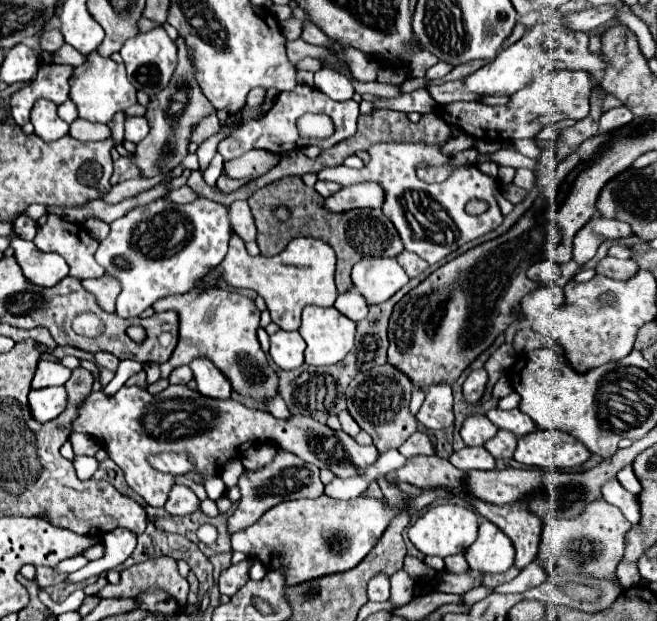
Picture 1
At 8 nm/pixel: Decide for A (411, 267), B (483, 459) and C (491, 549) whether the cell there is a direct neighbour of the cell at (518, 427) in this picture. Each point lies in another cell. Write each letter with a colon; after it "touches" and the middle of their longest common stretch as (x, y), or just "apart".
A: apart
B: apart
C: apart

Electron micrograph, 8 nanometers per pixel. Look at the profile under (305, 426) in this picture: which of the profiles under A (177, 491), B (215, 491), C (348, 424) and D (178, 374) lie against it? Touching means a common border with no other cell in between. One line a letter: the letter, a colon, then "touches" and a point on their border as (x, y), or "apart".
A: touches (168, 494)
B: touches (209, 477)
C: touches (347, 434)
D: touches (178, 383)

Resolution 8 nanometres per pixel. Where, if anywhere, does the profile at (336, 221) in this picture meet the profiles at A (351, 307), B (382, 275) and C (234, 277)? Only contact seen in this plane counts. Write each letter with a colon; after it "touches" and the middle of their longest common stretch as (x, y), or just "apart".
A: touches (346, 290)
B: touches (364, 258)
C: touches (313, 238)

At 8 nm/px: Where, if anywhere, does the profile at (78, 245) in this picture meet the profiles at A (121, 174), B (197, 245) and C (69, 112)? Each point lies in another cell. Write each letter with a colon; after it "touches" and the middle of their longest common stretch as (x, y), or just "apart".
A: apart
B: touches (97, 261)
C: apart

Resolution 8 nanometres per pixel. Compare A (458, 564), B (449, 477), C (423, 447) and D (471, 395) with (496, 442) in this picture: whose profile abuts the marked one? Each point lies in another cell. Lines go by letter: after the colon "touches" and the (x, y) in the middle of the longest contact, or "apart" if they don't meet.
A: apart
B: apart
C: apart
D: apart

